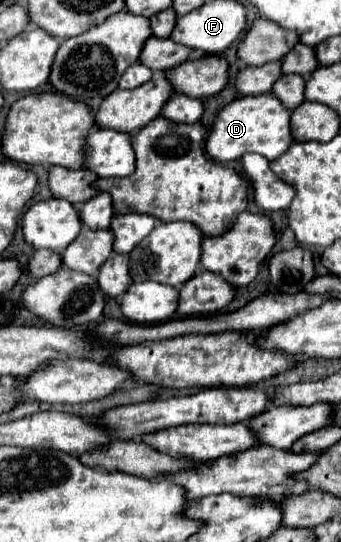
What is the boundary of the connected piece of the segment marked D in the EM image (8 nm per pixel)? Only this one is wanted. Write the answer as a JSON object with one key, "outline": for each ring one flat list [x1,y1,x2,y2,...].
{"outline":[[274,94,240,96,218,110,206,138,206,152,212,160,218,162,238,160,246,152,256,152,268,160,276,160,292,144,292,134,288,124,290,124,290,112,278,102]]}

